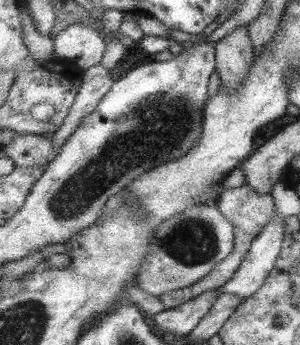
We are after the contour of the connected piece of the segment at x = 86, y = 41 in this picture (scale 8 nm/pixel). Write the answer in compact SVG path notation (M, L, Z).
M85 23L72 24L53 38L57 58L75 64L82 72L101 64L107 47L105 35Z

